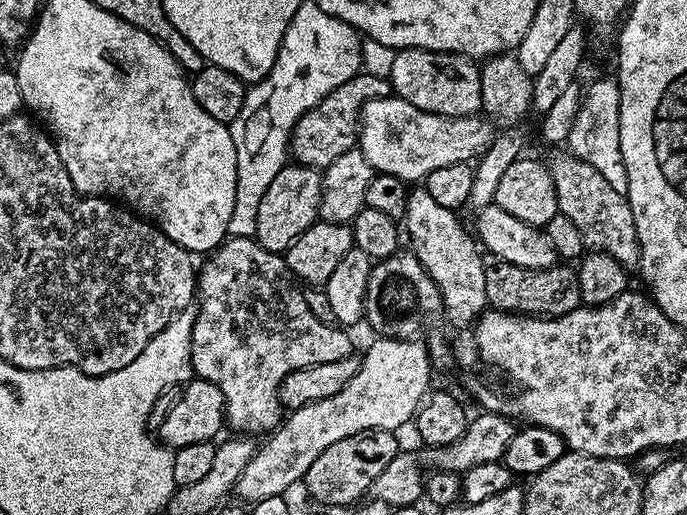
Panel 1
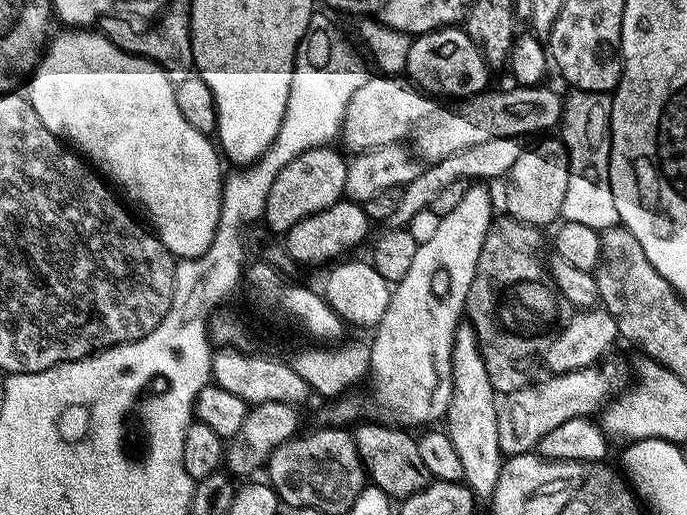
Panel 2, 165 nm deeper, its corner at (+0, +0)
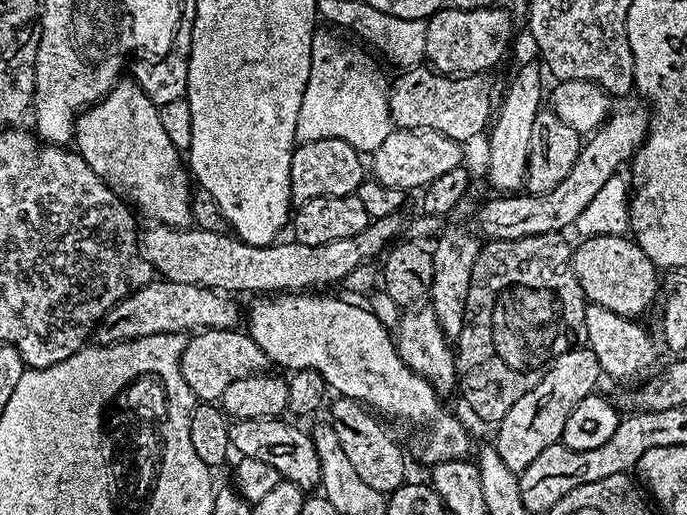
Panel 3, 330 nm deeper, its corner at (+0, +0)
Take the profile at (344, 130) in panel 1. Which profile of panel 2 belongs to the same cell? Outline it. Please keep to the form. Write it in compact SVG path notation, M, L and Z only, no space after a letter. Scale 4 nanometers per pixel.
M369 75L366 83L358 86L358 90L354 92L354 98L350 98L339 139L344 140L343 147L352 154L407 141L408 135L409 139L437 115L436 104L433 97L425 94L403 75Z

